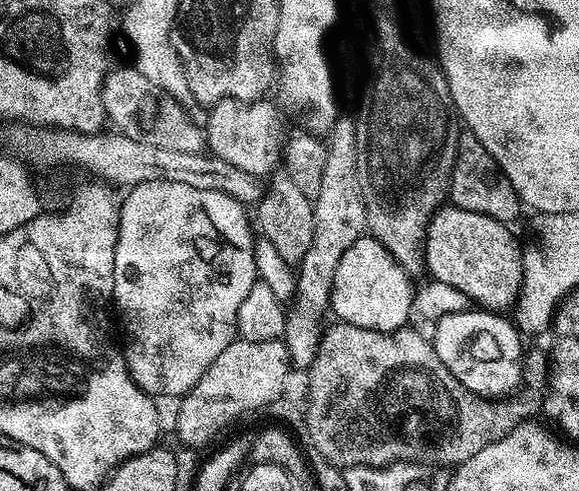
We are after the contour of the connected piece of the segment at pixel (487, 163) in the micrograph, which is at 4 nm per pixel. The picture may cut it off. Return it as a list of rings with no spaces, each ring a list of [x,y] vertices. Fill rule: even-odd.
[[[464,132],[460,147],[454,150],[452,183],[448,192],[451,205],[457,206],[459,210],[478,212],[505,224],[512,224],[522,211],[520,197],[514,192],[508,177],[501,172],[495,153],[471,132]]]

